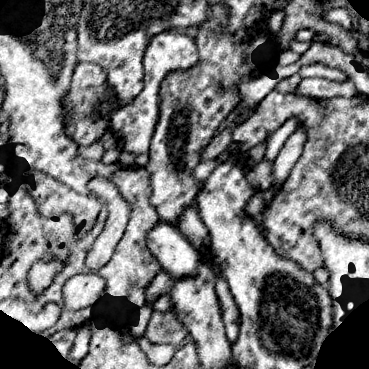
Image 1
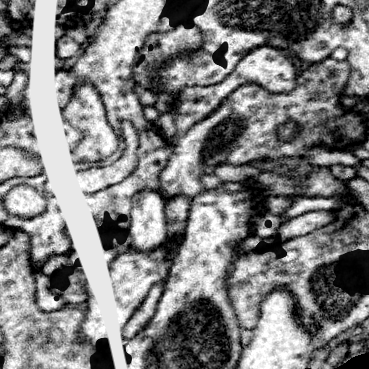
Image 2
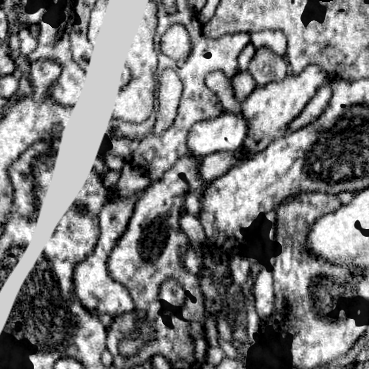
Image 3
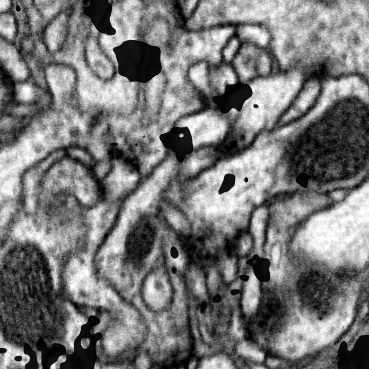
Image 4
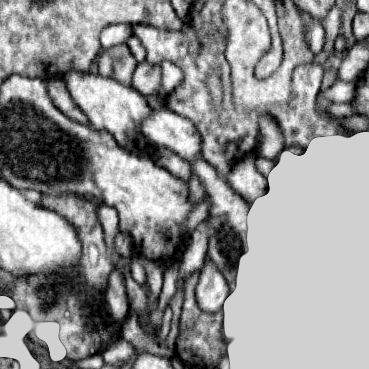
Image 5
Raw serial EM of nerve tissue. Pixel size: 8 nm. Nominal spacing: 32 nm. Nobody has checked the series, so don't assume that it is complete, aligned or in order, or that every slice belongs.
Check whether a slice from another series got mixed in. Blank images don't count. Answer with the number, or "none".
none

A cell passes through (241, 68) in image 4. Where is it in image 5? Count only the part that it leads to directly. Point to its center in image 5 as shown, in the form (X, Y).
(118, 63)

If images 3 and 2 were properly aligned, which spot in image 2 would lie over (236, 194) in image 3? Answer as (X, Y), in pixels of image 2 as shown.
(209, 220)

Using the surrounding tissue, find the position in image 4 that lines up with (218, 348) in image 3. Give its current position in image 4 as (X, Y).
(201, 341)

